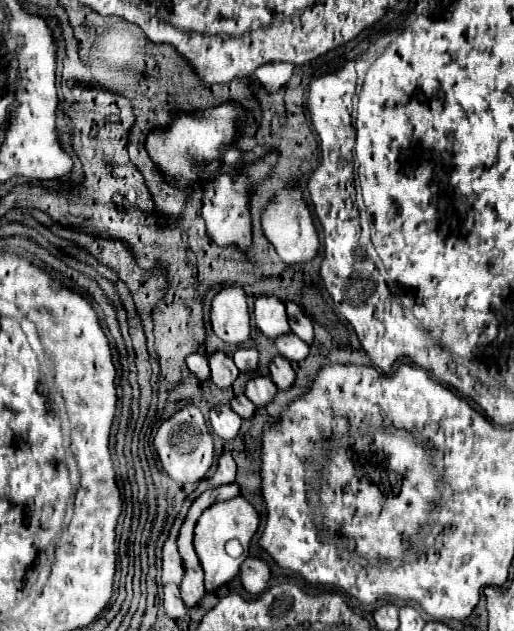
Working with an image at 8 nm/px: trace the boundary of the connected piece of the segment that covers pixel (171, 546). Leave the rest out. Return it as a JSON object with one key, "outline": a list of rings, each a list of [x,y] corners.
{"outline":[[[179,512],[173,520],[173,526],[169,530],[169,536],[163,544],[163,556],[161,556],[161,582],[167,584],[167,582],[181,582],[183,580],[183,562],[179,558],[179,552],[177,552],[177,532],[179,532],[179,526],[183,522],[183,514]]]}

